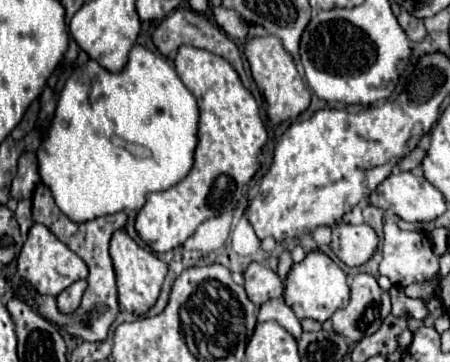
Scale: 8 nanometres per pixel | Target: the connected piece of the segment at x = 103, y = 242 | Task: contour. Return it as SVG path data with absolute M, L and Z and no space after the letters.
M38 185L36 191L34 191L34 199L32 199L32 219L34 223L42 223L46 225L62 243L66 243L90 269L90 275L88 275L88 287L84 291L84 297L82 297L82 305L76 309L76 313L68 315L68 317L60 317L58 309L56 309L56 301L52 297L46 297L46 295L36 295L34 297L34 303L36 303L36 309L40 315L48 317L48 321L56 323L56 325L64 325L68 329L68 333L72 333L74 337L82 339L82 341L102 341L112 325L112 321L116 319L118 315L118 295L116 295L116 279L114 279L114 267L112 267L112 259L110 259L110 253L108 253L108 247L110 247L110 239L112 239L112 233L114 229L122 229L124 223L126 223L126 213L120 211L120 213L114 213L114 215L106 215L102 217L102 223L100 219L92 219L92 221L86 221L86 223L74 223L70 221L68 217L62 215L62 211L58 209L54 197L52 197L52 191L46 187L46 185Z

